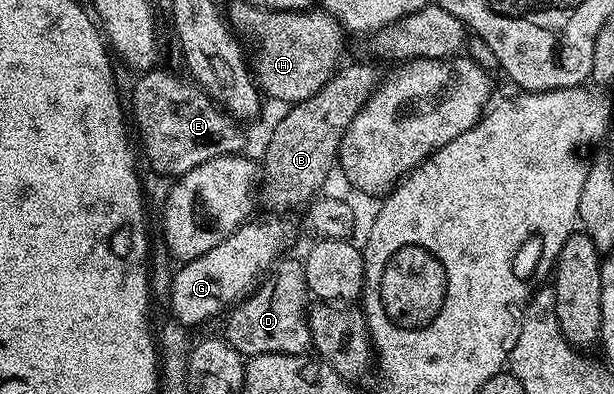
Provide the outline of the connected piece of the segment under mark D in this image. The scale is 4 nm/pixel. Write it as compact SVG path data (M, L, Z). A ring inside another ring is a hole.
M286 256L277 261L275 272L275 280L265 279L247 299L227 313L226 343L241 357L251 358L262 354L303 356L312 348L312 334L308 329L304 304L304 299L310 296L304 263L299 257Z

